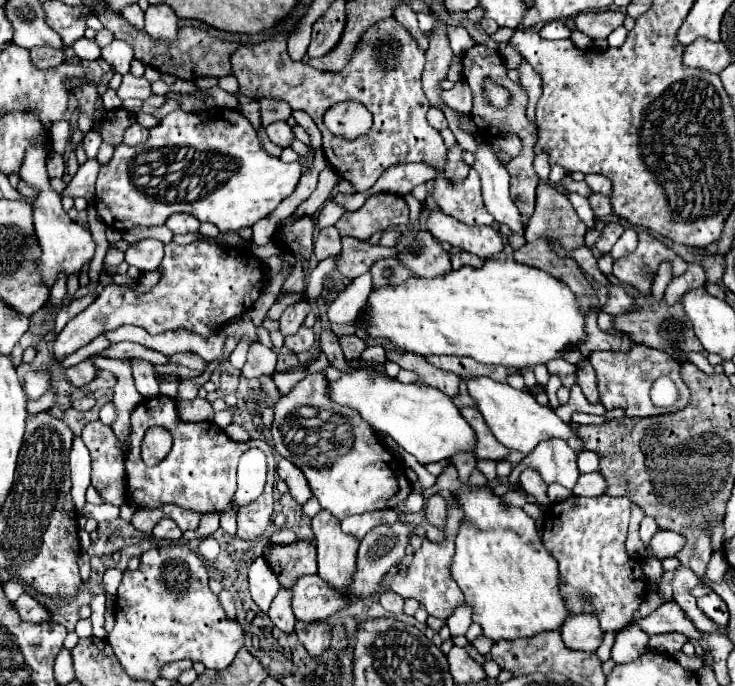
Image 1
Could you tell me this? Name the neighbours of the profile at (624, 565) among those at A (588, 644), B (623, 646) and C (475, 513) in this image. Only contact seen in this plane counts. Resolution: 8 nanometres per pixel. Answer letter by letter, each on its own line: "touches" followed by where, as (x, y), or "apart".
A: touches (591, 613)
B: touches (625, 627)
C: touches (559, 574)

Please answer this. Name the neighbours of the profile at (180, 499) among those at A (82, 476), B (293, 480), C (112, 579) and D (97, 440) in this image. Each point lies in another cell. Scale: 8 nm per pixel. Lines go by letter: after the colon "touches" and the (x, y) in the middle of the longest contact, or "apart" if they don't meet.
A: apart
B: touches (276, 468)
C: apart
D: touches (124, 478)

